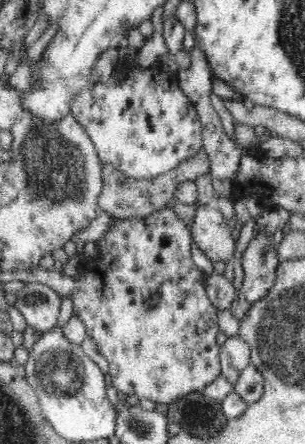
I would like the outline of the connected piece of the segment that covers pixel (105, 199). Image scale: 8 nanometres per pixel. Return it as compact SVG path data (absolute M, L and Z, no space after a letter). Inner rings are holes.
M202 145L193 156L181 160L181 164L177 164L172 171L167 171L164 175L149 177L125 176L113 165L107 164L103 164L101 172L103 172L103 190L98 206L113 219L129 219L146 217L151 213L160 211L162 208L173 205L177 187L185 182L201 180L201 176L209 176L211 161L209 161L207 149Z

